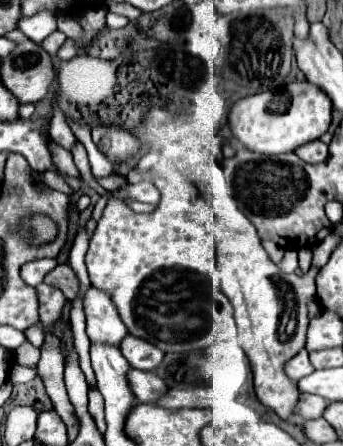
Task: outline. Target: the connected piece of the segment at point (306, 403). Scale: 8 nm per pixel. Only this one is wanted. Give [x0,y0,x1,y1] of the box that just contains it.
[295,395,327,419]

